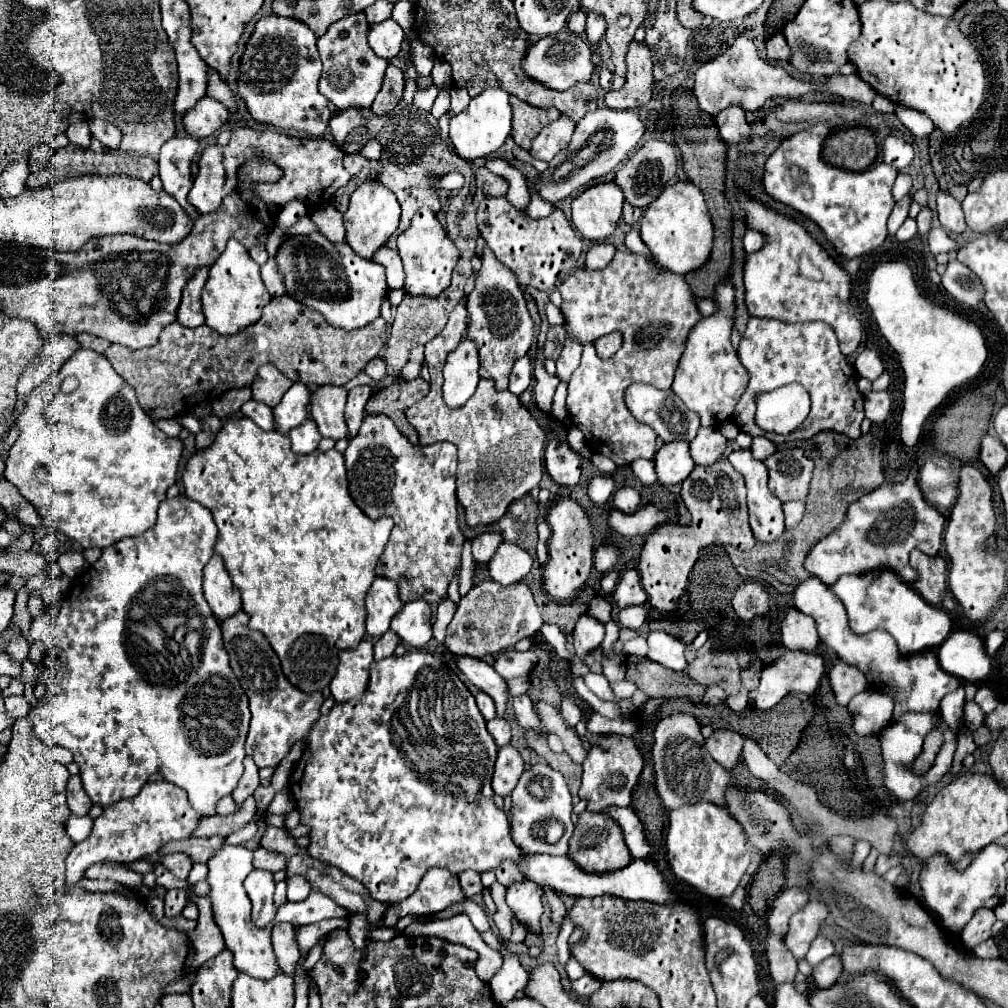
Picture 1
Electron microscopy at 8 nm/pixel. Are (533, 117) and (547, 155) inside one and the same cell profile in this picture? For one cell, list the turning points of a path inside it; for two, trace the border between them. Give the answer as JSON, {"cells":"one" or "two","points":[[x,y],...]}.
{"cells":"two","points":[[530,151],[533,140],[538,136],[538,133],[543,128],[549,126],[549,124],[556,122],[560,115]]}

